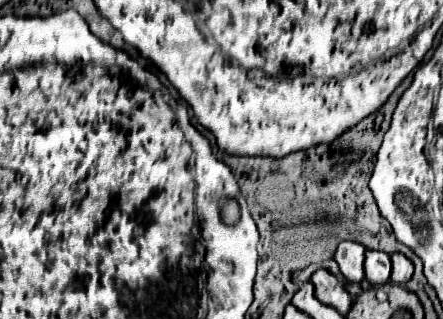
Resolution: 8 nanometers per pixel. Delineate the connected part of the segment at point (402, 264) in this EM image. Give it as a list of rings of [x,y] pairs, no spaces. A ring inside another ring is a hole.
[[[392,254],[392,282],[406,284],[414,274],[414,264],[404,254]]]

